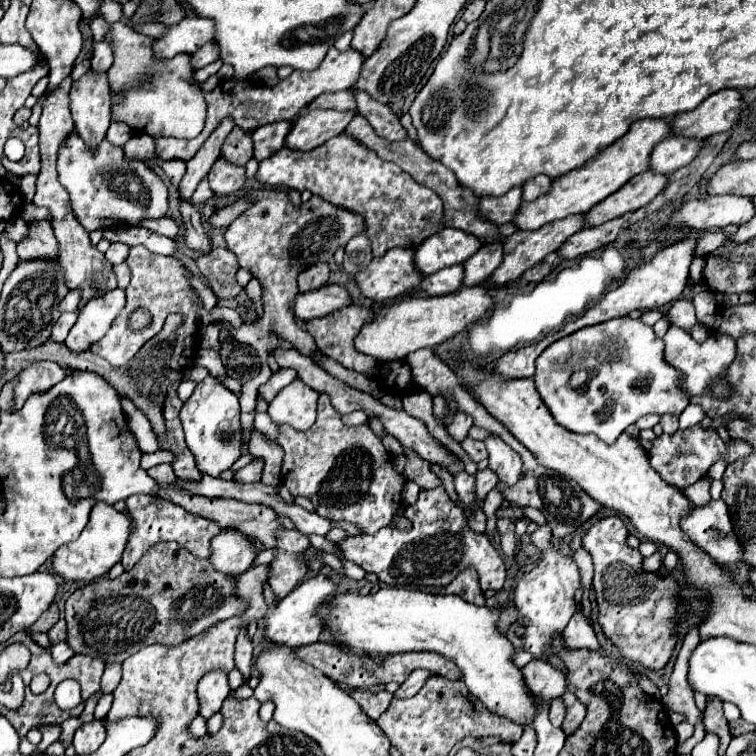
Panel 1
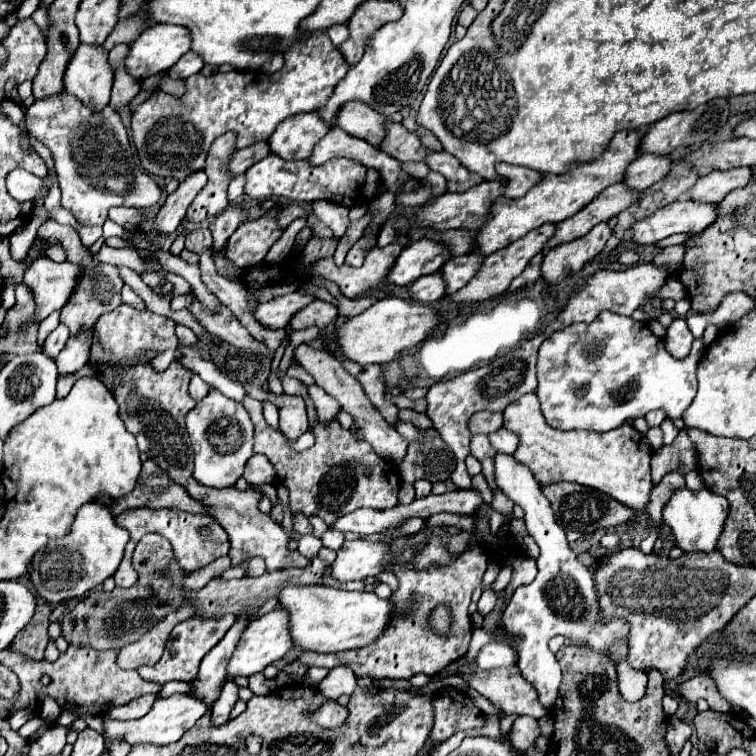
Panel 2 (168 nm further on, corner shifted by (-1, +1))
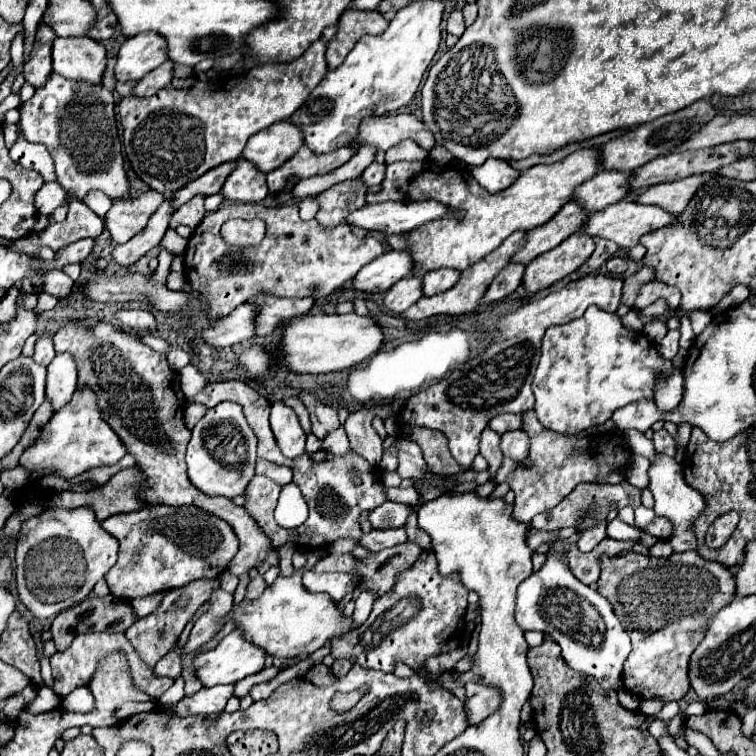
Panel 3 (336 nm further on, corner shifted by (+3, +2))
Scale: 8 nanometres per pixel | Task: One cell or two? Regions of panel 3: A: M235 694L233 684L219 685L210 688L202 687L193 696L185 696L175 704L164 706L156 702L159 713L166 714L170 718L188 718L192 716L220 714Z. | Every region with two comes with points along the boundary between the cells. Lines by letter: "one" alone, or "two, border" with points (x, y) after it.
A: one

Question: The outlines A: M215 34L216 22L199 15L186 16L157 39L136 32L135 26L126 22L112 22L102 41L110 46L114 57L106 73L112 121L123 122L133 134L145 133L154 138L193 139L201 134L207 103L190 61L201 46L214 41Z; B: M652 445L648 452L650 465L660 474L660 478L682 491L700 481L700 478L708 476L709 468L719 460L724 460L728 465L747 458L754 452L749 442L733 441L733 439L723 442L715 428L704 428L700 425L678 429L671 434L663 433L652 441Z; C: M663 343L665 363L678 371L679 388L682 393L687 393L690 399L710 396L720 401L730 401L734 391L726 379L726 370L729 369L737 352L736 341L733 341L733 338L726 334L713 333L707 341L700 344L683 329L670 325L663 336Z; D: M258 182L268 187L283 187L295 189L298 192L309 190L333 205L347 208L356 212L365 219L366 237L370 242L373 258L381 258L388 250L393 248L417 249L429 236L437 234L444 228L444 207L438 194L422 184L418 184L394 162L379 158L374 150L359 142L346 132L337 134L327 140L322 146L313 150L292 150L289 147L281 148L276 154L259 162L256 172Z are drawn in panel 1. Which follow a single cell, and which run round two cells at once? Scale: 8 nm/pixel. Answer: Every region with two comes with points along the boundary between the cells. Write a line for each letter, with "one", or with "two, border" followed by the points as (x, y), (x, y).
A: two, border (156, 39), (153, 42), (152, 50), (158, 57), (173, 57), (181, 52), (191, 55)
B: one
C: one
D: one

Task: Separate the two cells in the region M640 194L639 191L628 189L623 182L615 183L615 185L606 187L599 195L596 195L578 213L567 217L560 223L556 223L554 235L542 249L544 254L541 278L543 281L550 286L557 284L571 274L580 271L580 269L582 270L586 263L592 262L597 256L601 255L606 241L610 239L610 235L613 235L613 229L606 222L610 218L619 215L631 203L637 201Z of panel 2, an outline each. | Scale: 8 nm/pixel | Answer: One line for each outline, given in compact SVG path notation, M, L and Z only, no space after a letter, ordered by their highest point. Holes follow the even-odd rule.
M623 182L606 187L578 213L555 224L554 235L546 242L542 252L545 253L561 243L569 243L586 235L598 223L607 222L610 218L619 215L631 203L637 201L640 194L639 191L628 189Z
M602 222L586 235L549 249L543 254L541 278L552 286L582 270L586 263L601 255L610 235L613 235L613 229Z

